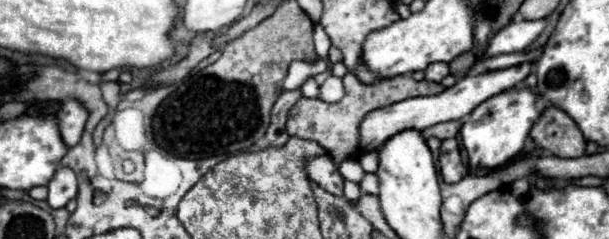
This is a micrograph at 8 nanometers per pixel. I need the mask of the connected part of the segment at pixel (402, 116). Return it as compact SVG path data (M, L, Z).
M521 63L503 71L489 71L489 73L479 73L473 77L463 77L459 79L453 87L445 89L439 95L431 95L431 97L411 97L381 109L375 109L371 113L367 113L361 123L359 123L359 149L361 151L375 151L383 141L387 141L391 135L403 131L403 129L427 129L431 125L443 123L443 121L461 121L463 117L467 117L479 103L487 101L489 97L503 93L511 87L515 87L517 83L521 83L533 69L533 63Z

